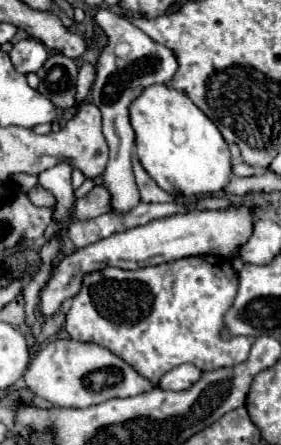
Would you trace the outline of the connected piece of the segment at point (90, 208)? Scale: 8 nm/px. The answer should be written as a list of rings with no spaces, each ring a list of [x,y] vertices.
[[[97,184],[87,196],[75,202],[75,218],[87,220],[111,212],[111,194],[103,184]]]

